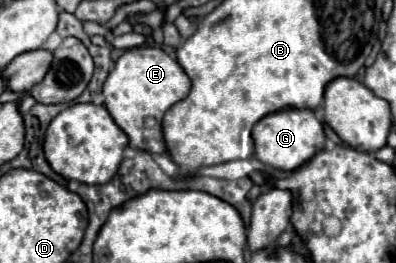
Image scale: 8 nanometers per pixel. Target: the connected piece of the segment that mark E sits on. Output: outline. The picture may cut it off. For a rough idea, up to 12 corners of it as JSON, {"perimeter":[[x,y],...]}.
{"perimeter":[[159,47],[125,51],[103,85],[129,147],[167,155],[161,119],[191,79]]}

